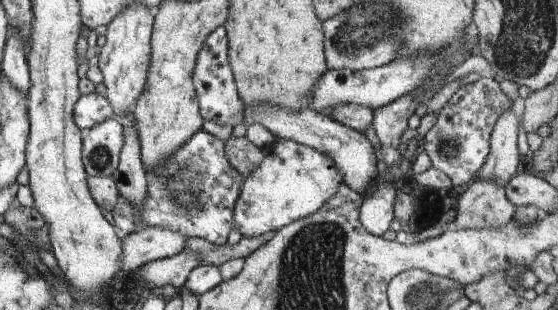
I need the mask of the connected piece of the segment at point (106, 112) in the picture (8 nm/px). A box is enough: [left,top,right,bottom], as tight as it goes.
[74,93,115,130]

